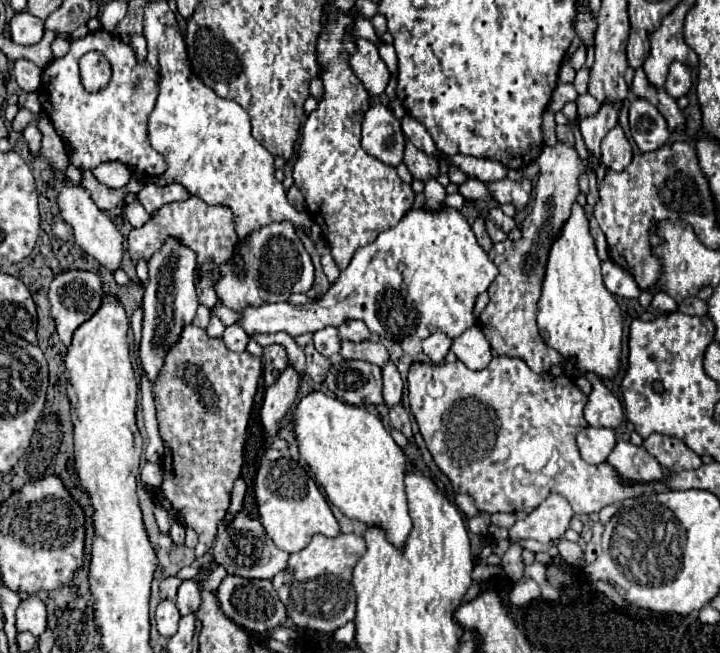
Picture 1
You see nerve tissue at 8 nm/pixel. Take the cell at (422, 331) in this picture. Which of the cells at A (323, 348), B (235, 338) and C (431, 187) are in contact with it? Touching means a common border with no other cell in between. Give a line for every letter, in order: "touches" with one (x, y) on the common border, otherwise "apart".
A: touches (325, 327)
B: touches (243, 330)
C: touches (433, 208)

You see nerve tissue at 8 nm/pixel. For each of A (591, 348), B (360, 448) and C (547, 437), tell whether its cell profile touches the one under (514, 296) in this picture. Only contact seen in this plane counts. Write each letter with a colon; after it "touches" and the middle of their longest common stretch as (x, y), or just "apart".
A: touches (540, 288)
B: apart
C: touches (522, 361)

